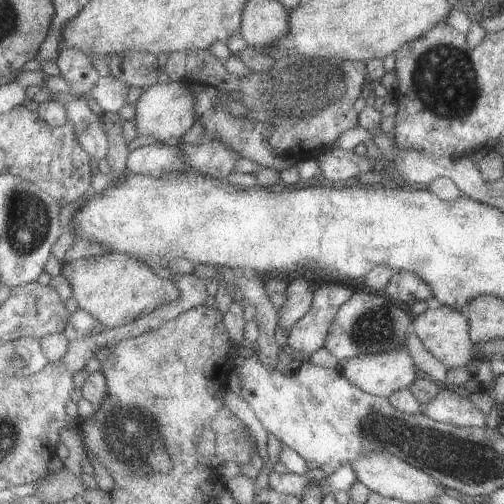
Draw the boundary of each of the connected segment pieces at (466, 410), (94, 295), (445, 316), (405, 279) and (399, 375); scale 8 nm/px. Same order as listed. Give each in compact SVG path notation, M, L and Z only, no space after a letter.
M441 387L437 396L421 405L421 413L434 421L456 427L483 427L485 417L468 396L460 396L449 388Z
M107 251L94 257L72 260L62 264L60 274L70 283L79 308L107 329L133 322L173 302L178 295L173 281L159 278L144 259L127 253Z
M439 305L435 309L428 309L420 315L413 316L411 330L416 334L422 345L446 369L464 368L474 358L473 342L469 338L467 317L455 309Z
M409 271L392 274L387 281L383 294L402 307L408 307L420 300L429 300L432 295L429 283Z
M399 347L378 355L365 355L339 359L336 368L341 376L344 376L352 385L360 388L363 392L378 397L387 397L396 390L408 387L418 377L417 368L411 360L408 349Z

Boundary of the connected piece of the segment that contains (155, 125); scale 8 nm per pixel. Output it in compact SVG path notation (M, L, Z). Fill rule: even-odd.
M157 82L144 89L134 103L134 122L140 135L154 136L156 143L176 143L194 122L194 102L191 93L182 82L165 84Z

